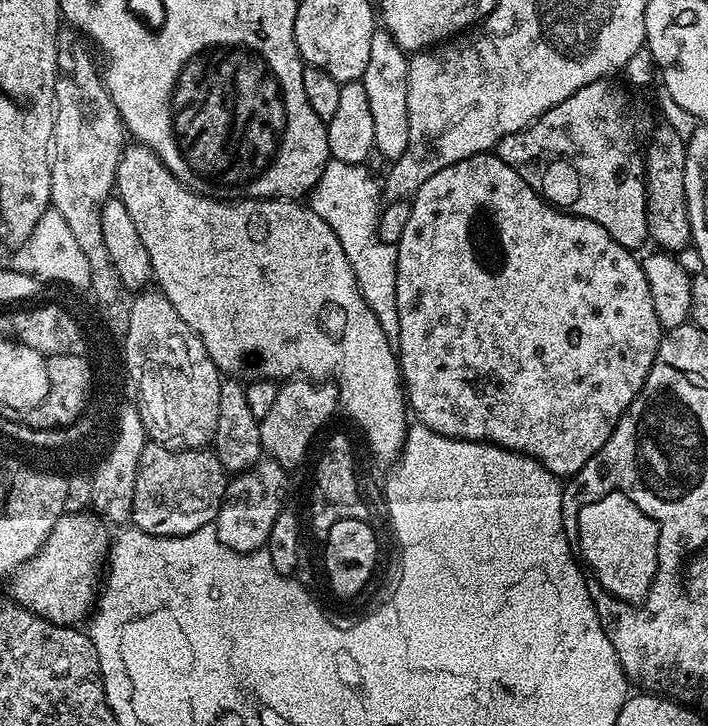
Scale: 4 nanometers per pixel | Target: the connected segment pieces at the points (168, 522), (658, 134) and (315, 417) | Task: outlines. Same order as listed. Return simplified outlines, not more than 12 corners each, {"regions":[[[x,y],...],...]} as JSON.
{"regions":[[[145,443],[131,523],[207,528],[229,479],[215,451]],[[653,127],[644,153],[648,234],[680,254],[692,242],[686,140]],[[285,381],[260,420],[262,450],[285,470],[339,409],[331,381]]]}

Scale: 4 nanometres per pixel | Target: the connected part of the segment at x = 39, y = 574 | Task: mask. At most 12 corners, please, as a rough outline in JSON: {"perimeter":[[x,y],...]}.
{"perimeter":[[65,511],[11,599],[55,624],[93,611],[110,552],[101,517]]}

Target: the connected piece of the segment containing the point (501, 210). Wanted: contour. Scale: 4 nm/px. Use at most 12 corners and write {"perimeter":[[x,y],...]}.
{"perimeter":[[492,152],[396,250],[419,423],[575,476],[662,329]]}

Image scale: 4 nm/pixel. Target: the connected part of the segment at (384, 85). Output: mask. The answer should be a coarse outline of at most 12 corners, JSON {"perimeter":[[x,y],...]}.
{"perimeter":[[386,30],[370,42],[361,83],[375,149],[409,145],[408,56]]}

